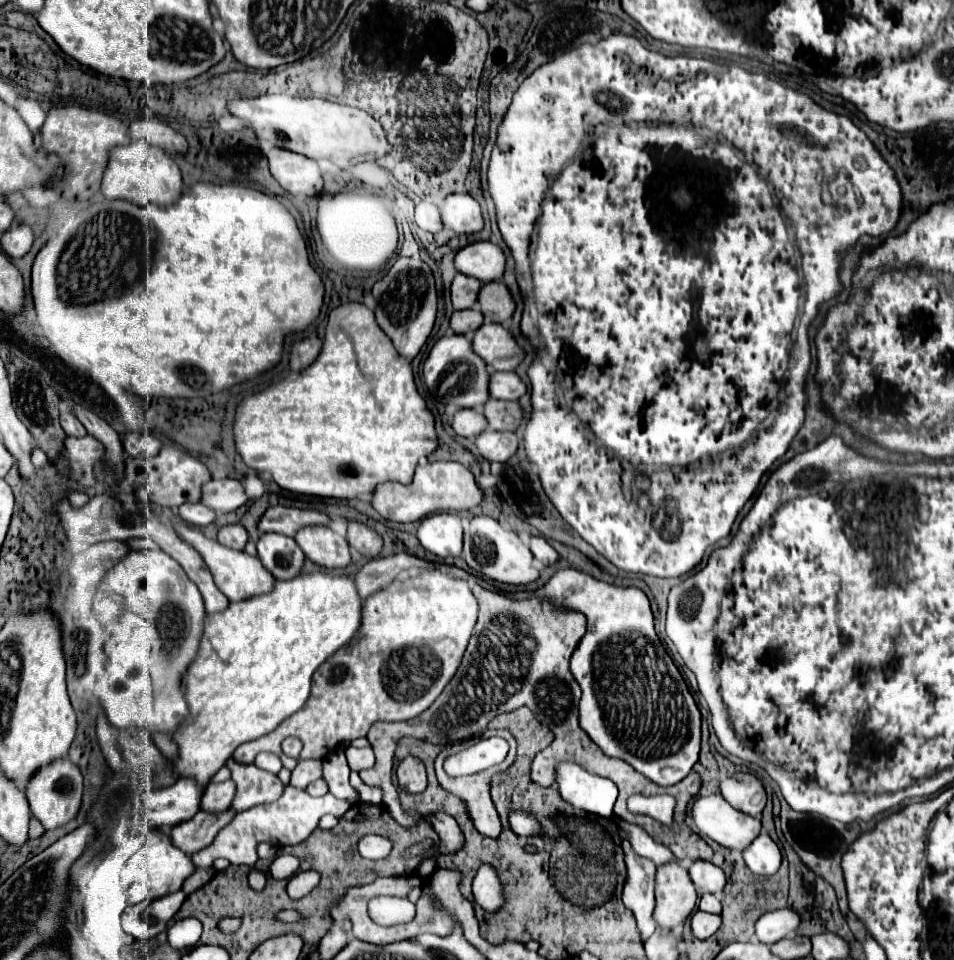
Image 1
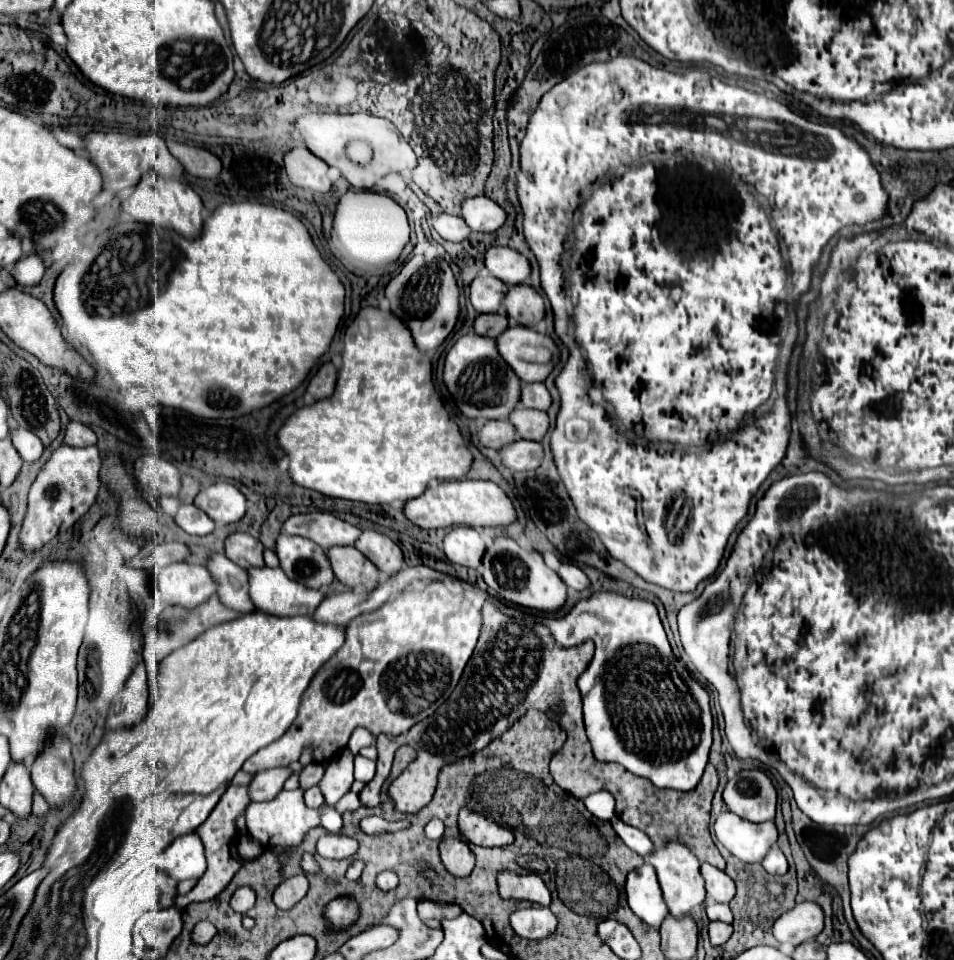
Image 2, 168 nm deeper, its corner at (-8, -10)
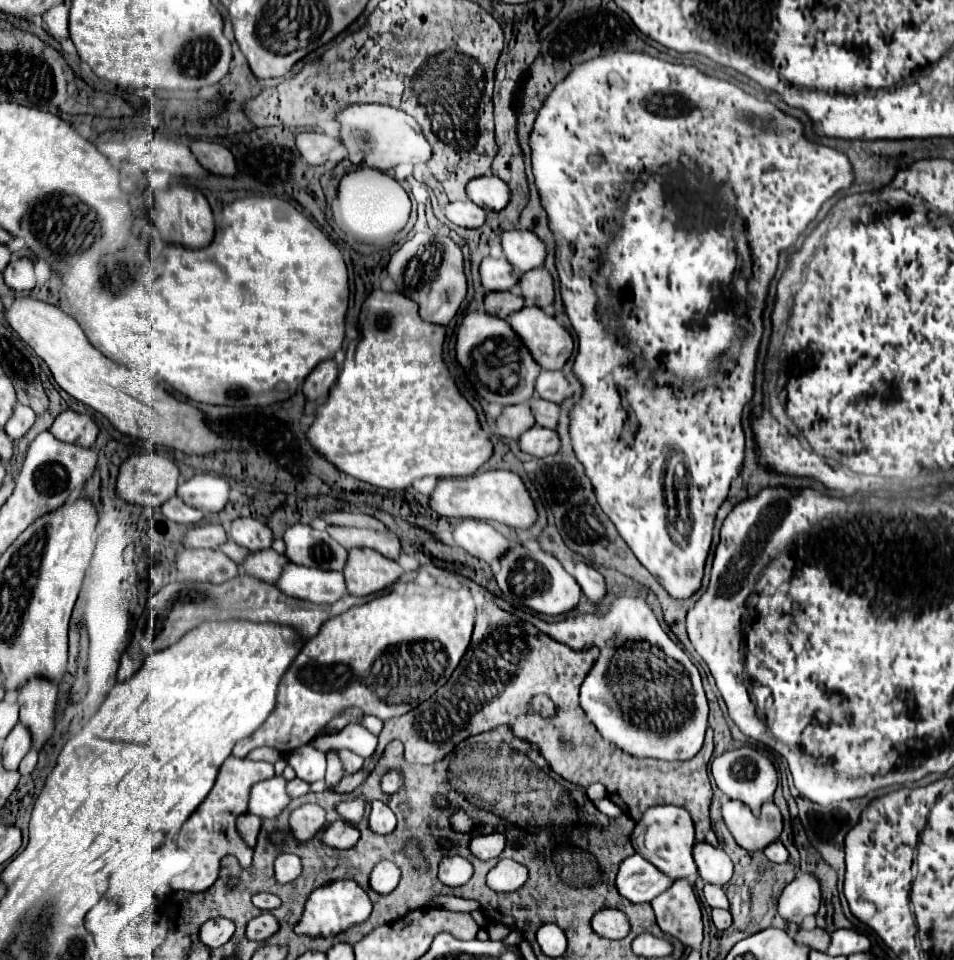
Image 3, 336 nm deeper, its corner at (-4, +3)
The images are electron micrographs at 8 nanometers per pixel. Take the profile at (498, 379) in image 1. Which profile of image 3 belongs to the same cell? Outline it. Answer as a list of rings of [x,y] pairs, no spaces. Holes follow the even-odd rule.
[[[542,370],[536,380],[536,392],[540,394],[540,398],[556,402],[556,404],[560,404],[562,400],[566,400],[574,394],[574,390],[570,388],[570,382],[562,374],[562,370],[554,370],[554,372]]]

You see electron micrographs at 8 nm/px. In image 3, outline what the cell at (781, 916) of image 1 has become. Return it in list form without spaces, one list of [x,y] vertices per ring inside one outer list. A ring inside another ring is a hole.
[[[798,874],[790,884],[786,884],[778,900],[780,916],[794,924],[800,924],[806,916],[816,914],[818,908],[820,908],[820,882],[812,874]]]

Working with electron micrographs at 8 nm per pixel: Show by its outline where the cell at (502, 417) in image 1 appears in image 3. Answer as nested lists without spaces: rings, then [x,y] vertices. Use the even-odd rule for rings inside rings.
[[[532,400],[530,402],[534,416],[536,416],[536,424],[544,426],[544,428],[556,428],[558,420],[560,420],[560,404],[548,402],[548,400]]]

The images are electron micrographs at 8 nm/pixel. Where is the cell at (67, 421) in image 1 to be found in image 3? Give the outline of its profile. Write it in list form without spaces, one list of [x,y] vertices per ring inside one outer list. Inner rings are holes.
[[[66,410],[56,416],[50,432],[56,436],[56,440],[64,444],[78,444],[82,448],[90,448],[98,436],[98,426],[92,422],[90,416]]]

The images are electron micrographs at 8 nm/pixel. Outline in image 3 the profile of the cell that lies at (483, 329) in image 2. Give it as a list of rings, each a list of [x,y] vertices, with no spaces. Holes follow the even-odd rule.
[[[488,292],[484,304],[488,314],[498,318],[508,318],[512,312],[518,312],[524,306],[524,298],[512,292]]]

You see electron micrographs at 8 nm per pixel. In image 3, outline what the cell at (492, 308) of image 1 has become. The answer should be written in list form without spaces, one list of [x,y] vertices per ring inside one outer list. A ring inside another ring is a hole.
[[[534,268],[522,274],[518,286],[522,296],[540,308],[550,306],[554,302],[554,282],[552,274],[546,268]]]

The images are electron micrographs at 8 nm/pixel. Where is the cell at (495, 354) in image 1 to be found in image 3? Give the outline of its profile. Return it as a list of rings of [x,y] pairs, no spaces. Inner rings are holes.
[[[524,306],[512,314],[508,322],[546,370],[562,370],[574,352],[574,340],[570,332],[542,308]]]

